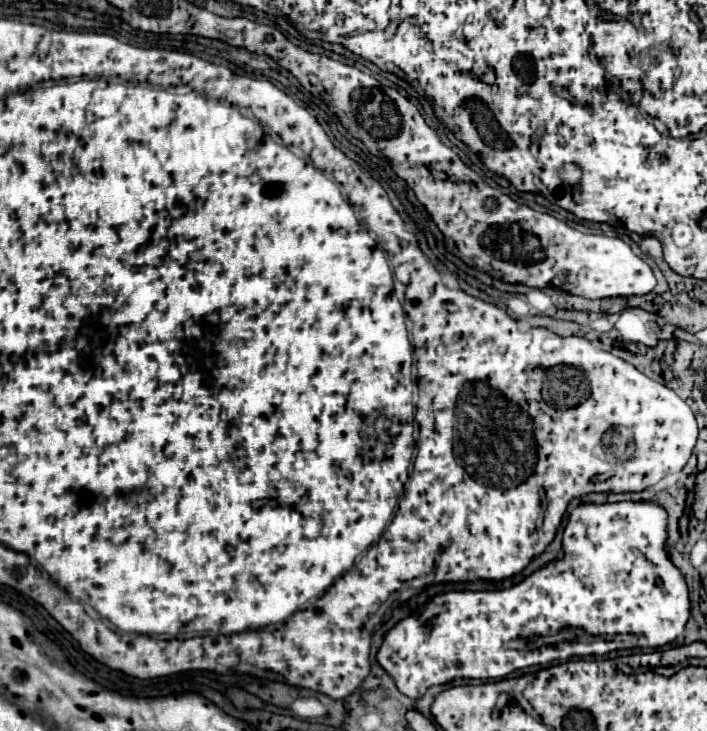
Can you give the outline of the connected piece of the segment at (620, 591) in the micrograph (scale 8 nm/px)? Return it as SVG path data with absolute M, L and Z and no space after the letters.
M624 501L624 503L604 503L604 505L594 505L594 503L580 505L580 507L570 515L568 525L566 525L566 529L564 529L564 537L562 537L562 551L564 551L564 555L562 555L562 559L556 559L556 561L548 563L546 567L542 567L542 569L538 569L536 573L532 573L530 577L526 577L520 585L514 585L514 587L510 587L510 589L502 589L502 591L450 591L450 593L444 593L444 595L434 597L434 603L444 605L446 611L440 613L440 615L436 615L436 617L432 617L432 619L428 621L430 633L426 633L426 631L422 629L422 625L420 625L420 621L418 621L416 617L406 617L406 619L402 619L402 621L384 637L384 643L382 643L380 651L378 651L378 663L384 667L384 671L386 671L390 677L394 677L398 689L400 689L406 697L410 697L410 699L416 701L416 699L420 699L420 697L426 693L428 687L438 685L438 683L448 683L448 681L452 681L454 677L468 677L468 679L490 679L490 677L492 677L492 679L498 679L498 677L506 677L508 673L512 673L512 671L516 671L516 669L524 669L524 667L530 667L530 665L544 665L544 663L548 665L550 661L568 661L570 657L584 657L584 655L604 655L604 653L610 653L610 651L618 649L616 643L608 643L608 641L606 641L606 643L598 641L598 643L592 643L592 645L584 645L584 643L576 641L576 643L564 643L564 649L554 649L554 651L552 651L552 649L550 649L550 651L538 649L538 651L530 651L530 653L506 651L506 649L504 649L504 643L508 643L508 641L512 641L512 639L524 639L524 641L528 641L528 639L536 639L536 637L556 635L556 633L560 633L564 627L572 627L574 631L586 633L586 635L592 635L592 637L632 633L632 635L644 637L644 647L658 649L658 647L674 641L674 639L682 633L682 629L684 629L684 625L686 625L686 621L688 621L688 617L690 617L688 587L686 587L686 581L684 581L682 573L680 573L680 571L672 565L672 561L668 559L668 553L666 553L666 549L664 549L666 537L668 537L668 535L666 535L666 511L664 511L660 505L646 503L646 501L642 501L642 503Z

